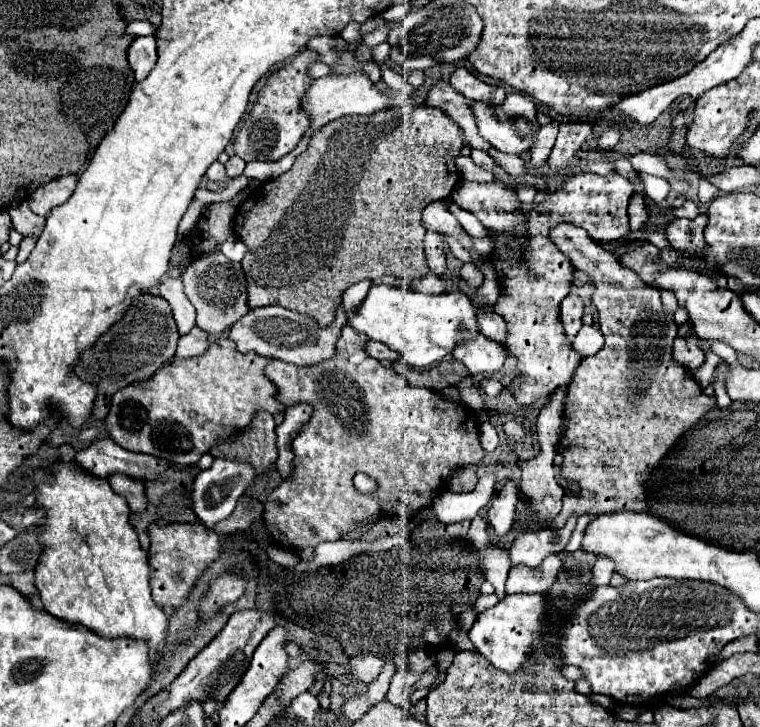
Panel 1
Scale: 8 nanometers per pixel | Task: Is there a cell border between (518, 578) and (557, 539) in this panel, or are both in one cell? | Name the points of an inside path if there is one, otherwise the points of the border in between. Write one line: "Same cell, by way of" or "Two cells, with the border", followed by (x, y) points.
Two cells, with the border (512, 565), (522, 564), (530, 567), (539, 567), (541, 565), (541, 562), (548, 555), (556, 554)

